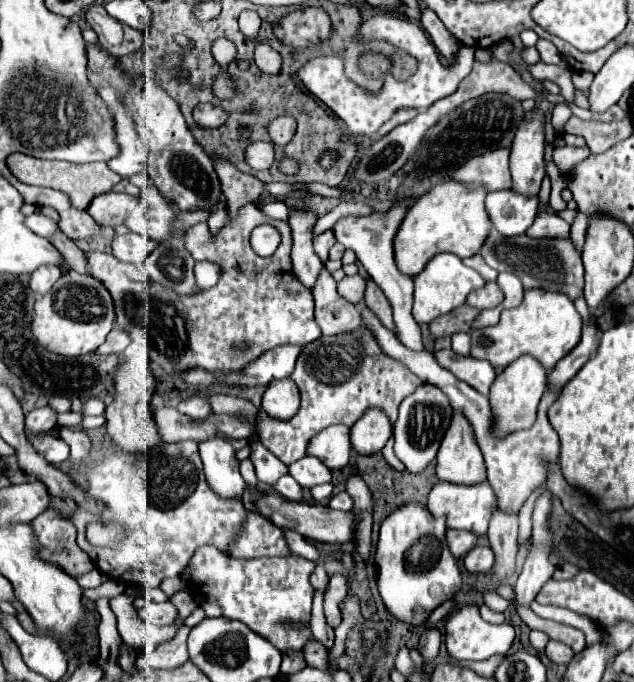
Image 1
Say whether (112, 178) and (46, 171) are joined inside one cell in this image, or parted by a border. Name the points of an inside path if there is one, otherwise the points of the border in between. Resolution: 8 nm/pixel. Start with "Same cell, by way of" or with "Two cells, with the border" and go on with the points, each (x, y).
Same cell, by way of (79, 183)

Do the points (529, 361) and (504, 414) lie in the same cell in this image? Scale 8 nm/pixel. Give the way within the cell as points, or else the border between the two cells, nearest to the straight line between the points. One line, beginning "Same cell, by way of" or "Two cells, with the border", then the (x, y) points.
Same cell, by way of (526, 382), (509, 412)

